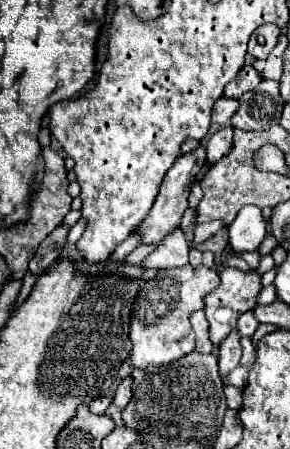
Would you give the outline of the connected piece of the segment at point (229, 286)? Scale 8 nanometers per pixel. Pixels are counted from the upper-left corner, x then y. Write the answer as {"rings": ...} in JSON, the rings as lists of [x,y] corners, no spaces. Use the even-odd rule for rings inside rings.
{"rings":[[[225,267],[219,273],[219,277],[221,277],[221,285],[205,297],[205,315],[207,315],[207,321],[209,321],[209,335],[211,335],[211,341],[213,341],[213,347],[215,347],[213,353],[217,353],[217,347],[219,347],[221,339],[235,329],[239,315],[243,315],[245,311],[251,311],[257,305],[257,295],[263,287],[261,285],[261,275],[257,271],[243,273],[239,269]]]}

